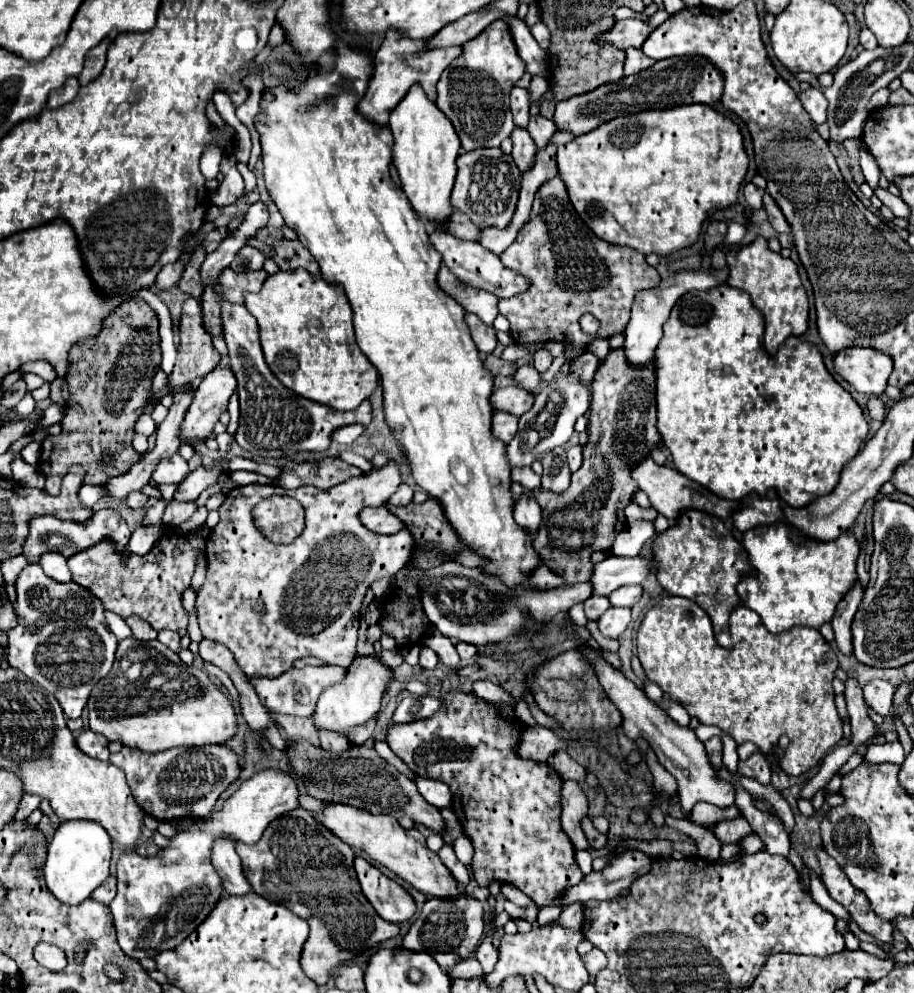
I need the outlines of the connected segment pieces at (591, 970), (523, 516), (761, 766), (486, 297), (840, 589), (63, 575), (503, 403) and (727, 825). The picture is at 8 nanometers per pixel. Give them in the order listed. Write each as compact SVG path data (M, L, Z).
M594 947L592 951L581 956L581 959L585 962L585 967L590 975L597 975L608 963L606 955L596 947Z
M529 491L523 493L521 499L515 503L513 517L515 517L517 525L521 525L523 529L527 529L527 533L529 533L531 537L537 535L539 523L541 523L541 509L539 509L539 503L531 497Z
M753 753L747 761L739 761L737 771L745 777L751 777L763 785L768 785L771 782L772 771L765 759L763 753Z
M441 265L437 273L437 283L439 287L451 295L465 311L475 313L485 325L491 325L493 319L497 317L497 297L491 293L483 293L481 289L471 289L469 285L463 285L461 281L455 281L455 275Z
M785 523L753 527L743 533L743 547L749 553L753 573L745 573L741 577L737 585L737 593L745 607L759 613L763 625L771 633L781 633L795 625L807 625L807 627L819 629L823 623L831 621L831 613L835 613L835 605L839 603L843 593L847 593L847 589L851 587L851 581L857 579L855 561L859 555L859 543L851 531L843 531L833 541L817 541L817 539L801 537L801 543L791 539L793 533L797 531Z
M55 551L45 553L41 557L39 565L51 579L55 579L59 583L69 583L71 581L71 571L67 567L67 559L61 553L55 553Z
M503 387L503 389L495 389L489 401L493 411L505 411L515 417L521 417L527 409L531 409L533 399L535 397L531 393L525 393L519 387Z
M737 817L737 819L731 819L731 821L717 823L713 827L713 833L721 841L721 845L739 843L743 837L747 837L751 833L751 825L743 817Z

